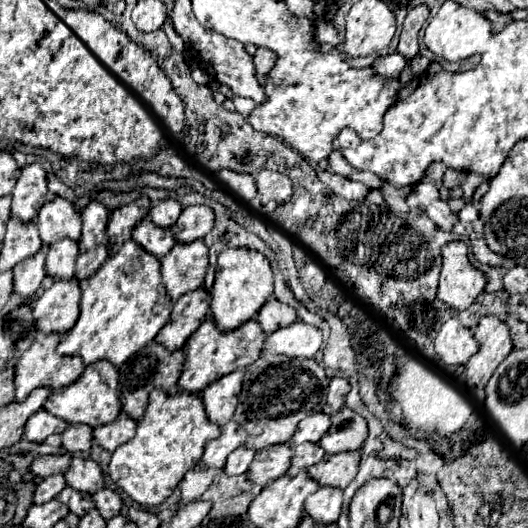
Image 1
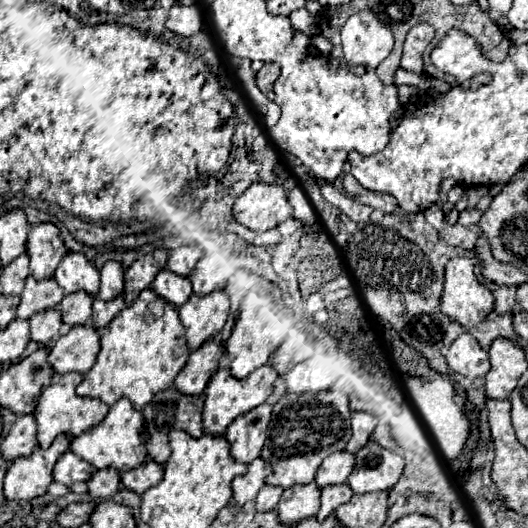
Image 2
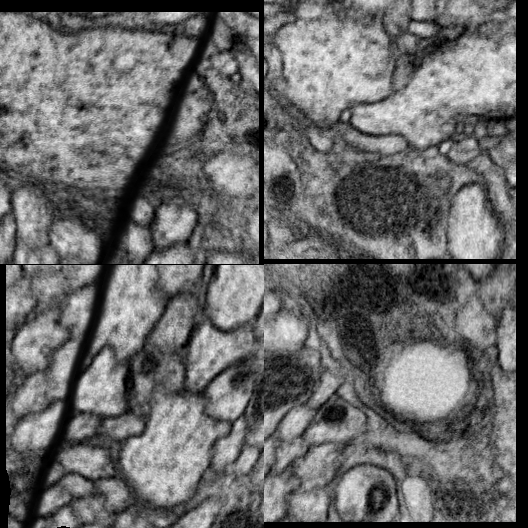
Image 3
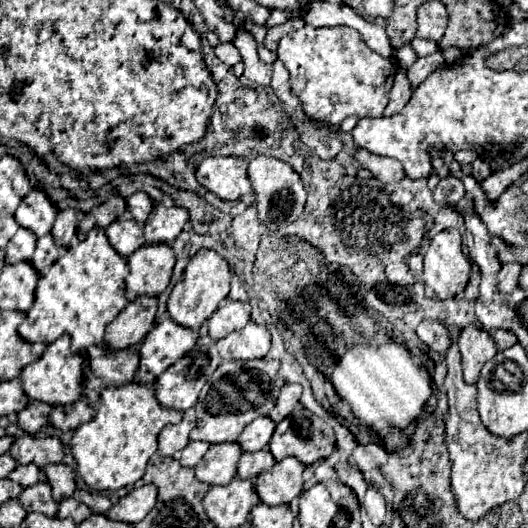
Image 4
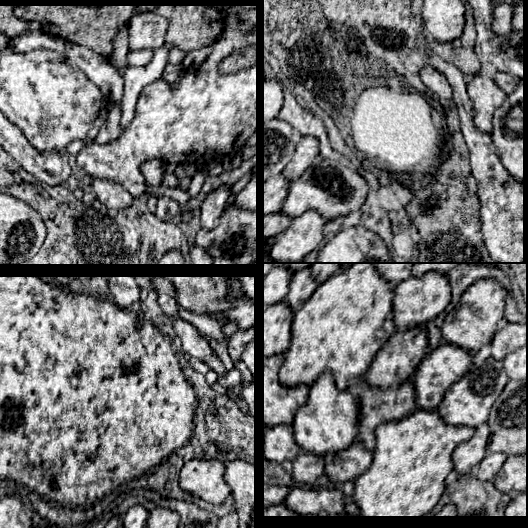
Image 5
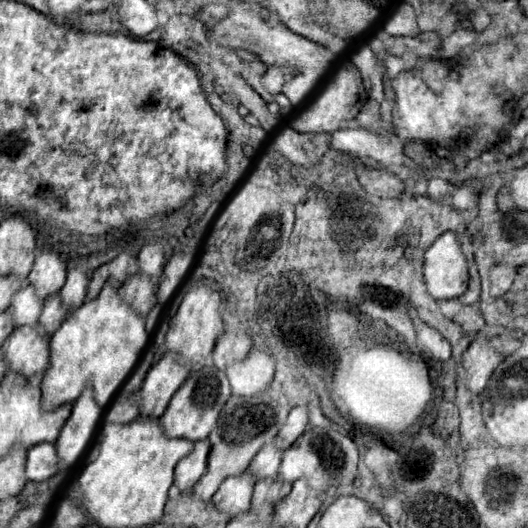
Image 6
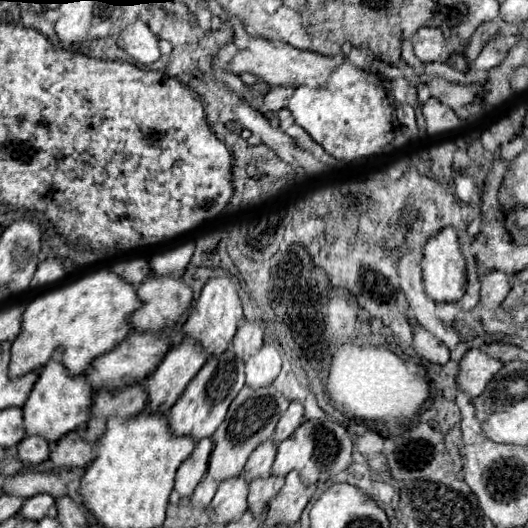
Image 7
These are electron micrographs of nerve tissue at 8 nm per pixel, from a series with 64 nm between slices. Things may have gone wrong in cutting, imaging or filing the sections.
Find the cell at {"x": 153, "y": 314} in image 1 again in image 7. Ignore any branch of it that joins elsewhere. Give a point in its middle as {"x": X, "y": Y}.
{"x": 75, "y": 318}

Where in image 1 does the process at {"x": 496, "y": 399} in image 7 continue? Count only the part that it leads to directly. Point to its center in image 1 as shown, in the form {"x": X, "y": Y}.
{"x": 513, "y": 422}

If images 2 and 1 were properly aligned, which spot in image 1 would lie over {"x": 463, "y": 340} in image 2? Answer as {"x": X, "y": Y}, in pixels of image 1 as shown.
{"x": 448, "y": 325}

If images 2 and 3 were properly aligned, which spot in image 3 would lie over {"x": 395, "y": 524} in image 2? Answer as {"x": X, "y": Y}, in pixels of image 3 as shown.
{"x": 351, "y": 471}

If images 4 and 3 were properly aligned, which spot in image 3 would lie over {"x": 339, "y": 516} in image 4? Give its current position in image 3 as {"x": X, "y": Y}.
{"x": 375, "y": 499}

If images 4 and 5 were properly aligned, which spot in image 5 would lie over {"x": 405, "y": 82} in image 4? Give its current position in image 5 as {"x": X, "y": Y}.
{"x": 122, "y": 98}

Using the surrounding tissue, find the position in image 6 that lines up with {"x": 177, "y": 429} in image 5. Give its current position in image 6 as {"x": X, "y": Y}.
{"x": 201, "y": 164}

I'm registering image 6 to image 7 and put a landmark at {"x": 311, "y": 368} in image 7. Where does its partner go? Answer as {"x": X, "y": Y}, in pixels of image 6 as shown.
{"x": 310, "y": 374}

